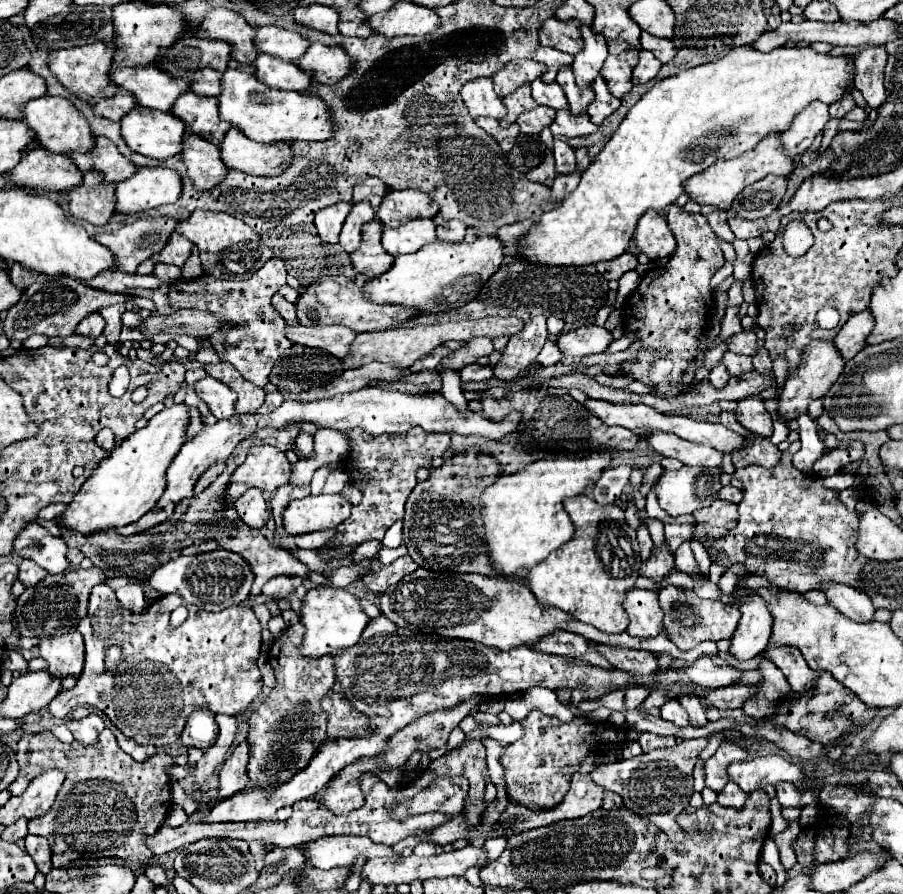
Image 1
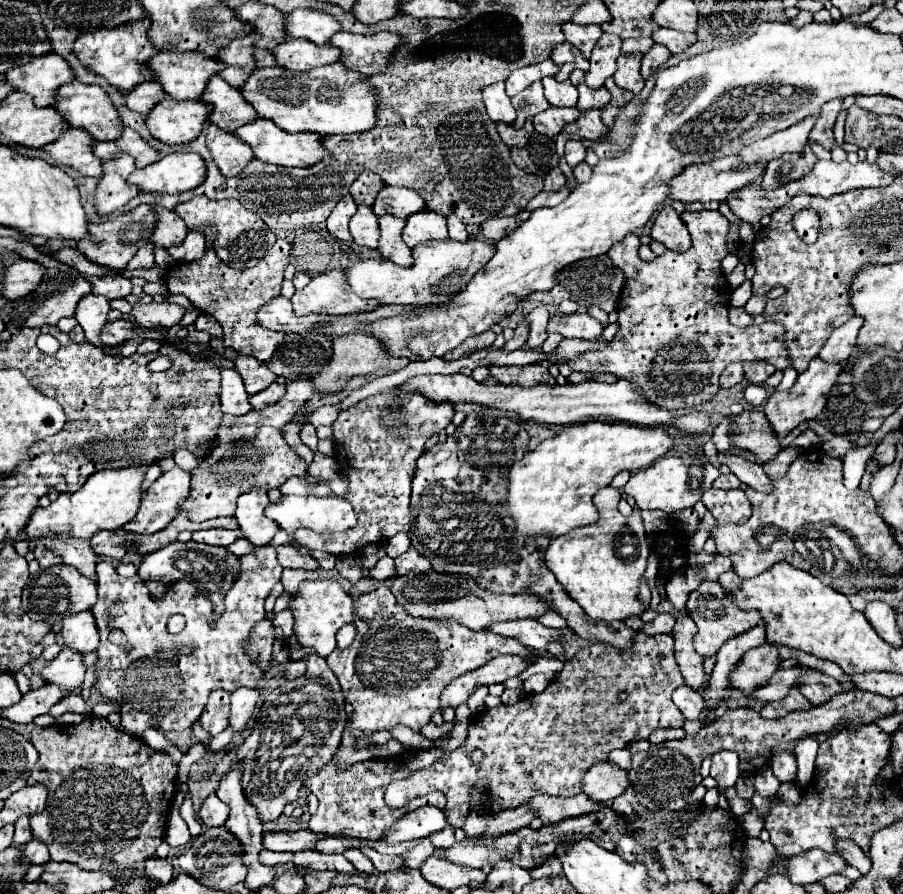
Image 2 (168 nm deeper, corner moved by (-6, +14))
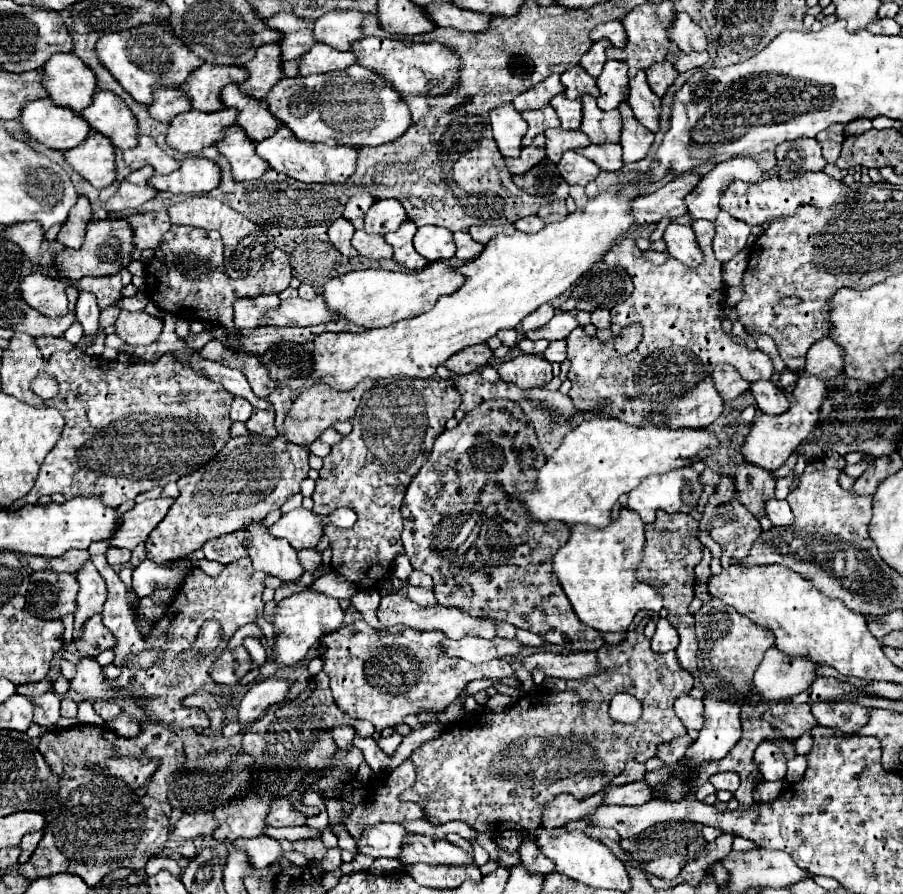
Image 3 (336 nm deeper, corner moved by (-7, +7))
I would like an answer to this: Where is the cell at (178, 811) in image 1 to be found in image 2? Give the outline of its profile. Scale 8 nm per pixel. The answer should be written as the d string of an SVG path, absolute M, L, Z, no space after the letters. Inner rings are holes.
M173 806L173 808L171 808L171 814L169 814L167 830L165 830L165 842L167 842L169 846L185 846L185 844L189 844L189 840L191 840L189 828L187 828L185 820L181 818L179 808Z

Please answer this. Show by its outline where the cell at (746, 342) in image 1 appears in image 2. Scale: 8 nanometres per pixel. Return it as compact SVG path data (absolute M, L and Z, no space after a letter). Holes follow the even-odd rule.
M713 210L683 212L681 218L689 226L689 234L693 240L693 246L687 252L665 252L651 262L643 262L638 255L640 240L635 234L627 234L607 252L607 256L615 260L615 264L627 278L617 304L619 332L611 342L607 342L603 350L591 350L573 358L565 358L573 372L581 372L593 378L599 374L613 374L619 380L631 382L633 388L641 392L647 402L665 410L693 408L713 400L719 392L719 376L731 362L769 362L777 370L791 368L791 356L785 346L785 328L781 324L765 322L761 326L737 328L731 326L727 320L731 286L721 270L721 260L727 256L725 240L729 220L721 212Z

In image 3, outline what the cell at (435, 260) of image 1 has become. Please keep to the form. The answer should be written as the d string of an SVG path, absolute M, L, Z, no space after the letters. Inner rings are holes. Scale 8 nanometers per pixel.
M432 261L422 271L384 271L384 269L364 269L330 279L324 287L324 299L328 309L340 317L354 321L366 329L386 327L390 323L412 319L434 307L436 299L442 295L452 295L464 285L466 277L458 273L456 267L444 261Z

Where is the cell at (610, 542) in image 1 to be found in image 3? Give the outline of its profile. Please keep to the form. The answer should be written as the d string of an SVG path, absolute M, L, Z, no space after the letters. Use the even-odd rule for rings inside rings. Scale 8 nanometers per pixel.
M620 509L618 517L602 529L576 525L570 539L552 557L552 569L570 599L578 619L602 633L626 631L640 609L660 611L662 597L654 587L636 581L636 569L644 553L644 523L630 509Z

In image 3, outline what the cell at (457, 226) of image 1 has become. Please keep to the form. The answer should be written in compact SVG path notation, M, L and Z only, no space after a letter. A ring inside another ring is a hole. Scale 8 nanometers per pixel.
M462 231L454 233L454 243L456 243L456 257L462 259L462 261L474 259L474 257L480 255L482 249L484 249L484 245L476 243L476 241L470 237L470 233L462 233Z

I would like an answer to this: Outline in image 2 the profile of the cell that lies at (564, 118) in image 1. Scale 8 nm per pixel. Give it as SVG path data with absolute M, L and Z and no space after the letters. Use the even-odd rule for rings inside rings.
M589 110L587 114L581 114L579 120L575 120L571 126L565 126L565 134L581 138L581 140L599 142L599 140L609 136L609 130L601 122L601 112L599 110Z

